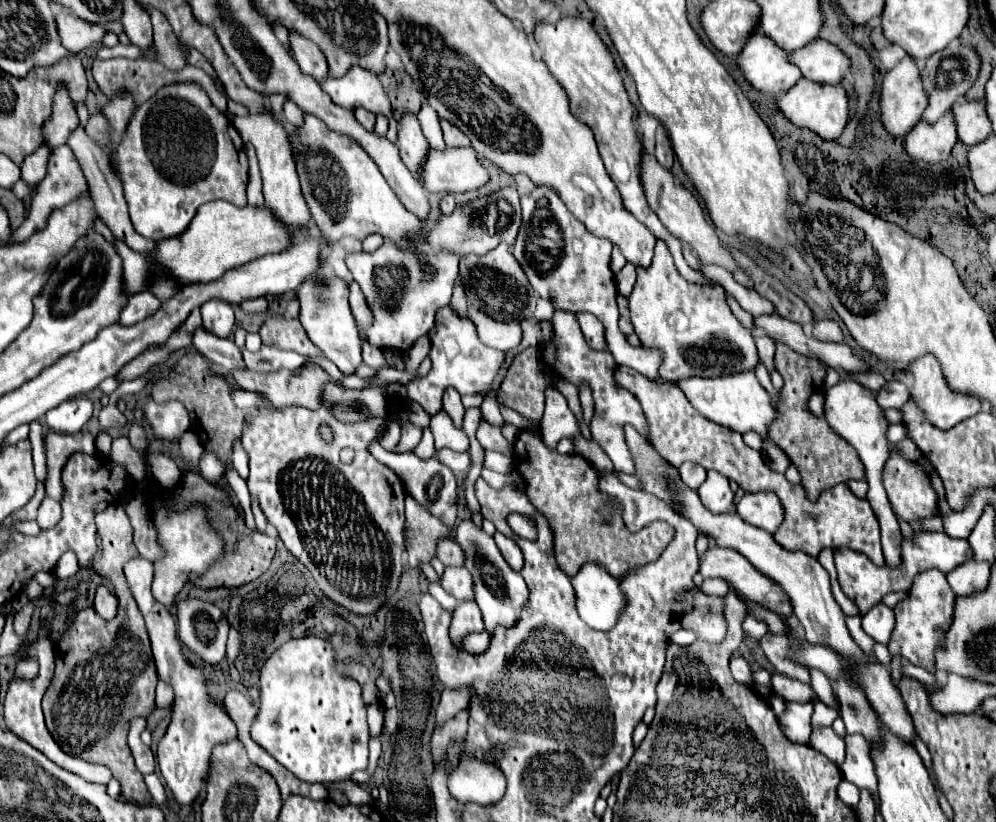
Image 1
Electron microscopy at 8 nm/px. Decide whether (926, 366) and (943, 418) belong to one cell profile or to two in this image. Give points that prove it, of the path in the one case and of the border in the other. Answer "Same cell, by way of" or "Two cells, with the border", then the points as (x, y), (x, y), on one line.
Same cell, by way of (933, 395)

